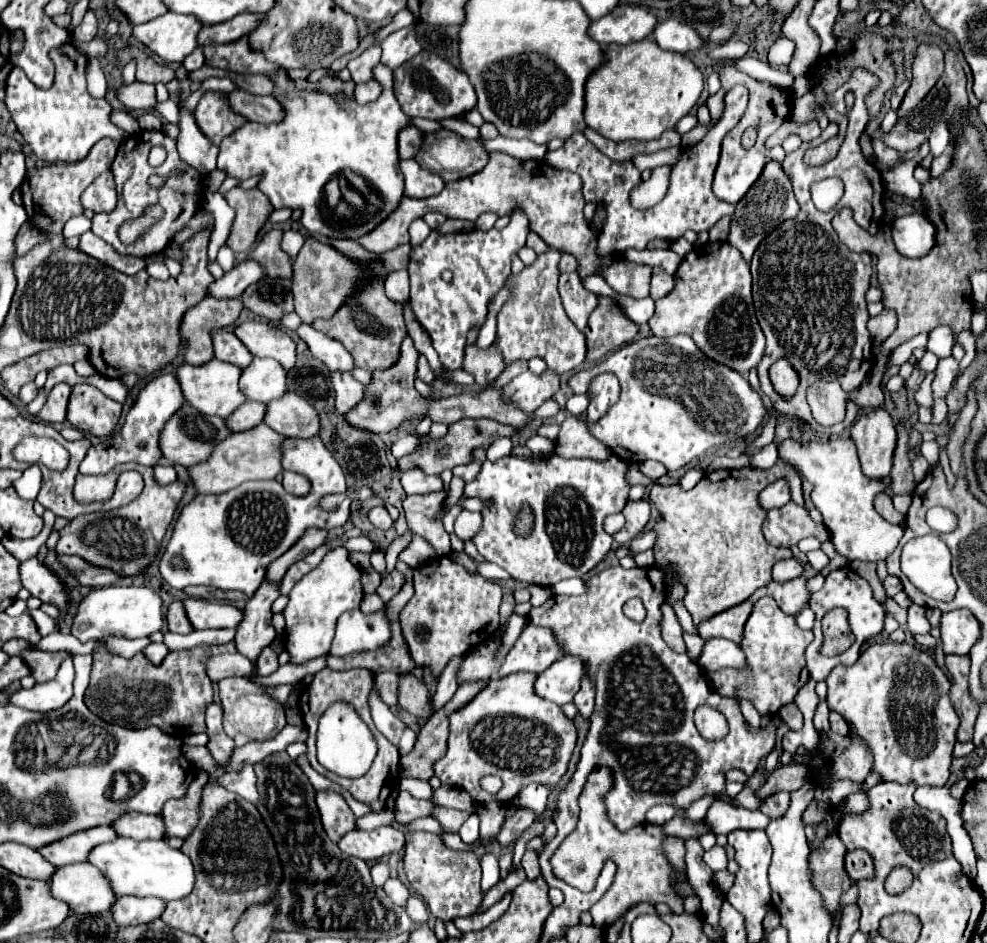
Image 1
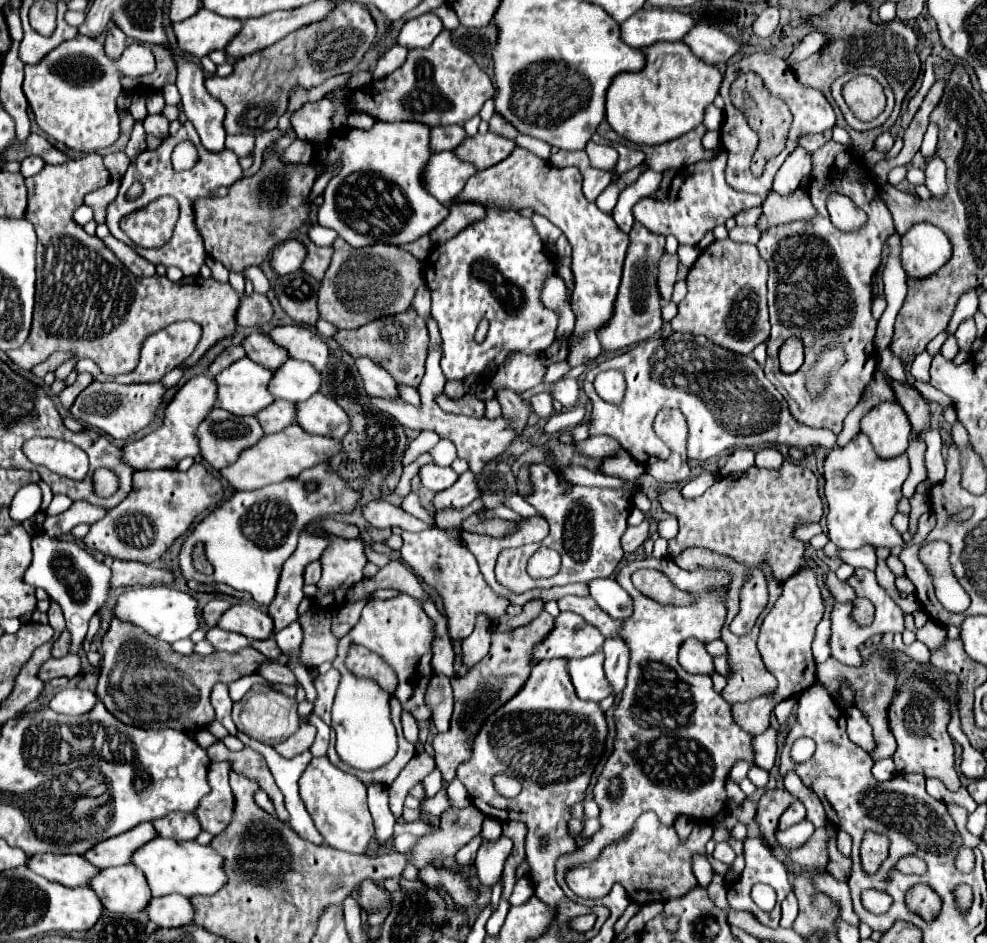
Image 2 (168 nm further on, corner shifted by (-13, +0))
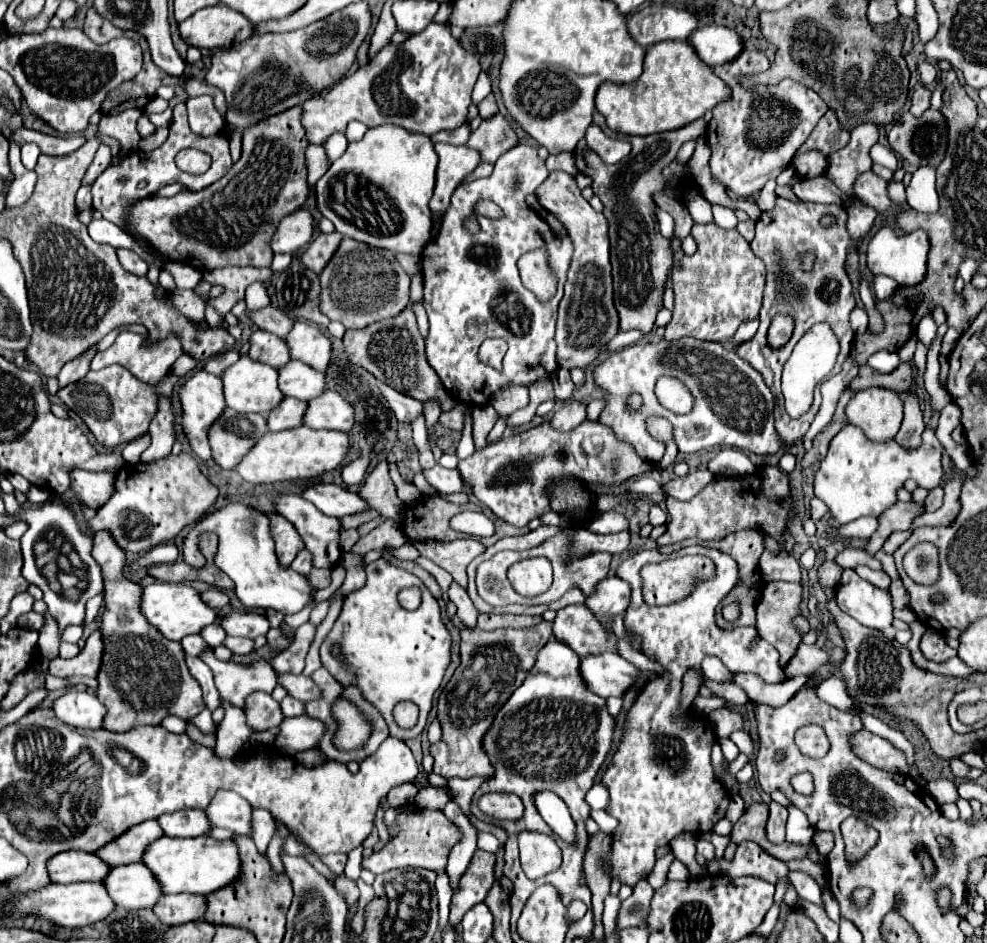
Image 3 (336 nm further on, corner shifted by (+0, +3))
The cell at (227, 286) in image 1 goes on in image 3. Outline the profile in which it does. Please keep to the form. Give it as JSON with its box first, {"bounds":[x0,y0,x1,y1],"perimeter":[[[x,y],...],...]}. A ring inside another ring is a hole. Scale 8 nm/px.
{"bounds":[271,209,315,255],"perimeter":[[[297,209],[295,213],[287,215],[279,223],[271,239],[273,253],[291,253],[291,255],[299,253],[303,245],[309,243],[313,235],[313,227],[315,227],[315,221],[305,209]]]}

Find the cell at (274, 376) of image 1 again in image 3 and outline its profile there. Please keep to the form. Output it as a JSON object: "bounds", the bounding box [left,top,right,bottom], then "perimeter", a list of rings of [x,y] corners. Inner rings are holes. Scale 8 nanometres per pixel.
{"bounds":[277,361,325,401],"perimeter":[[[289,361],[277,369],[279,389],[287,393],[285,397],[297,397],[301,401],[311,401],[325,391],[325,375],[301,361]]]}

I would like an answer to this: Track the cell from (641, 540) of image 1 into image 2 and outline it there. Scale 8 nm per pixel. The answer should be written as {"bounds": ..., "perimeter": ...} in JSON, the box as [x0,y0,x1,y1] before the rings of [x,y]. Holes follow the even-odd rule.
{"bounds":[658,516,678,540],"perimeter":[[[674,516],[658,522],[658,534],[660,534],[662,538],[670,540],[672,536],[676,536],[676,532],[678,532],[678,522],[676,522],[676,518],[674,518]]]}

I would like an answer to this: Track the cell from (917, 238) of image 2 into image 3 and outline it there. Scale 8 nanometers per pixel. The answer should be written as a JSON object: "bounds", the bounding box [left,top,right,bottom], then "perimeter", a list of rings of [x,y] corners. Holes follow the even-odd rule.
{"bounds":[867,227,929,285],"perimeter":[[[881,227],[869,239],[867,247],[867,265],[875,275],[887,275],[895,279],[899,285],[917,285],[923,281],[927,271],[927,255],[929,255],[929,237],[919,229],[913,233],[897,235],[893,227]]]}

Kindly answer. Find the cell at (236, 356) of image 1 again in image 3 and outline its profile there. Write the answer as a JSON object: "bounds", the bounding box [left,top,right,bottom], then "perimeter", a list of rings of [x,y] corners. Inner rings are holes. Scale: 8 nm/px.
{"bounds":[249,331,291,369],"perimeter":[[[255,331],[249,337],[249,357],[253,361],[271,365],[275,369],[279,369],[291,359],[287,343],[267,331]]]}

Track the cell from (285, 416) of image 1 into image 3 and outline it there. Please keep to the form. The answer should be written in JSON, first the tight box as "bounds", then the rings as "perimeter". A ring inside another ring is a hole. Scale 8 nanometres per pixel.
{"bounds":[303,391,353,431],"perimeter":[[[327,391],[307,403],[303,425],[311,429],[349,431],[353,427],[353,409],[339,393]]]}

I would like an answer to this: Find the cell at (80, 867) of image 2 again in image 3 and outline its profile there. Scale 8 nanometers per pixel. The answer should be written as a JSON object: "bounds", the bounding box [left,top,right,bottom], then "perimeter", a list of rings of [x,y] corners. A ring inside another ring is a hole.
{"bounds":[47,851,109,883],"perimeter":[[[63,851],[47,861],[47,871],[53,883],[75,883],[75,881],[101,881],[109,865],[93,853]]]}

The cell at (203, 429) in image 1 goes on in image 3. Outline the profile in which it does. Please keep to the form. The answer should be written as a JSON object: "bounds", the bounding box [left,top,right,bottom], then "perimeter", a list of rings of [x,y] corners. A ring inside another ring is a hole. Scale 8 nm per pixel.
{"bounds":[209,409,267,469],"perimeter":[[[225,409],[209,429],[209,445],[213,461],[221,469],[233,469],[239,459],[255,445],[259,437],[267,433],[267,421],[259,413],[237,413]]]}

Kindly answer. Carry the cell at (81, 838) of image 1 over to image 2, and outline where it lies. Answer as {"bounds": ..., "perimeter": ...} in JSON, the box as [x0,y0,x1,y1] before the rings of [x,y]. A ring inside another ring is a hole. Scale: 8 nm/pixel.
{"bounds":[84,824,158,868],"perimeter":[[[140,824],[132,828],[132,832],[124,832],[124,836],[114,836],[112,840],[100,842],[92,848],[92,852],[86,852],[84,858],[92,864],[98,864],[98,868],[108,866],[122,866],[132,862],[132,854],[144,846],[146,842],[154,840],[158,834],[152,824]]]}

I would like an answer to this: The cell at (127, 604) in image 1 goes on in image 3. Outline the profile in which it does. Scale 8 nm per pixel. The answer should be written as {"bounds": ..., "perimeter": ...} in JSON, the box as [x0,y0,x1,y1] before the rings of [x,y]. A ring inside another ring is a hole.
{"bounds":[139,581,217,641],"perimeter":[[[157,581],[153,585],[147,585],[141,593],[139,605],[141,605],[143,617],[147,617],[147,621],[151,621],[151,625],[155,625],[155,629],[159,629],[159,633],[163,633],[163,637],[171,641],[181,641],[185,635],[199,633],[203,627],[211,625],[217,617],[217,613],[201,601],[199,593],[185,583]]]}

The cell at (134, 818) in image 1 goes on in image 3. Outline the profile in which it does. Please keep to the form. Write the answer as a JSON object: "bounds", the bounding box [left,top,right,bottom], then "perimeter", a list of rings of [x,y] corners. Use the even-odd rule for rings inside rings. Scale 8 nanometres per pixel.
{"bounds":[157,809,211,837],"perimeter":[[[185,809],[183,813],[167,813],[157,817],[167,837],[199,837],[207,835],[211,825],[201,809]]]}

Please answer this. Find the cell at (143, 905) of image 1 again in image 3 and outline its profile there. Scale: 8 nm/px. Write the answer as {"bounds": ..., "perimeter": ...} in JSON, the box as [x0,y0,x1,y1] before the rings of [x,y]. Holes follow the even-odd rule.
{"bounds":[153,893,205,925],"perimeter":[[[189,893],[161,895],[153,907],[153,913],[165,925],[195,921],[195,919],[201,919],[205,913],[205,899],[201,895],[189,895]]]}

